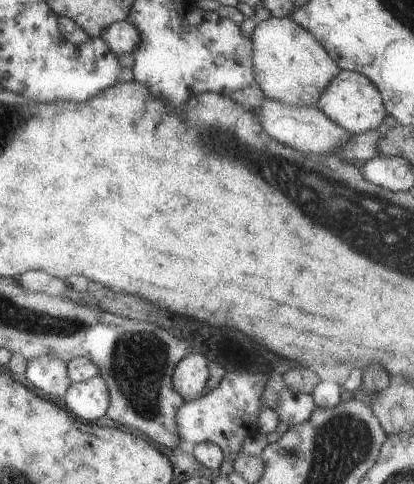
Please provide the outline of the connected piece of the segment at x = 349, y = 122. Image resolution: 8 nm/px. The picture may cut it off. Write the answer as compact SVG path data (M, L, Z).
M344 69L330 79L328 86L325 86L320 93L314 106L341 129L352 134L363 133L370 129L382 129L382 118L387 114L380 93L372 82L360 73Z

